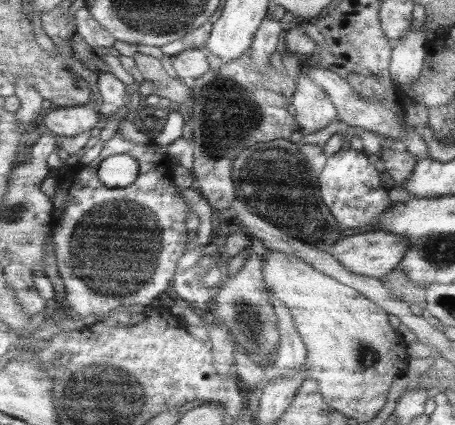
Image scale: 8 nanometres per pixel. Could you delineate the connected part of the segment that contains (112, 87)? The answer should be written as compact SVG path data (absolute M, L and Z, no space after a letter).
M112 73L100 74L94 90L101 96L98 112L103 120L109 119L112 114L130 102L126 85Z

